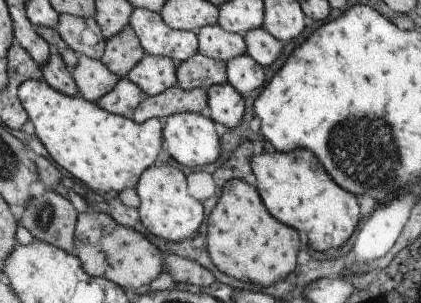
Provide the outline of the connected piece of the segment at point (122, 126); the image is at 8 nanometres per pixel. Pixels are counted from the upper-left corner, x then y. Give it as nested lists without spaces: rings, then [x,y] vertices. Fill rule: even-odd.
[[[38,78],[21,83],[17,94],[34,124],[35,134],[50,157],[96,193],[106,194],[112,190],[119,192],[134,188],[142,172],[154,164],[160,153],[164,126],[164,120],[160,118],[150,118],[142,123],[136,123],[132,118],[102,109],[97,102],[91,102],[82,96],[69,96],[56,91],[47,82]]]

